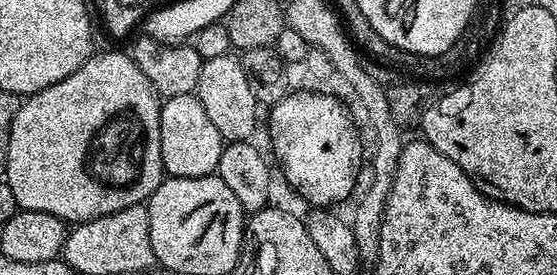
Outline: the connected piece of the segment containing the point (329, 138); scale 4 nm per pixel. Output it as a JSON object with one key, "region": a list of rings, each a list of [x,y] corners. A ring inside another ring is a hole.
{"region":[[[293,91],[270,107],[268,114],[271,115],[265,118],[265,123],[272,140],[271,154],[279,161],[278,169],[292,189],[315,208],[331,208],[348,201],[361,177],[364,149],[358,128],[344,103],[321,92]]]}

